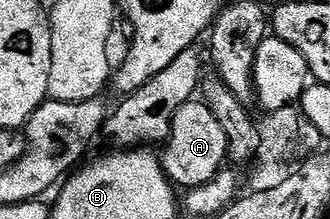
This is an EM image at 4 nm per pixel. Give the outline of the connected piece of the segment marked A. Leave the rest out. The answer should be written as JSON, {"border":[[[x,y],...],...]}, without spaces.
{"border":[[[194,99],[183,103],[183,107],[175,111],[173,129],[169,132],[164,149],[163,164],[166,175],[174,186],[181,188],[182,185],[182,190],[188,191],[212,181],[221,172],[229,156],[227,131],[223,131],[223,123],[219,123],[219,119],[211,115],[204,100]]]}

